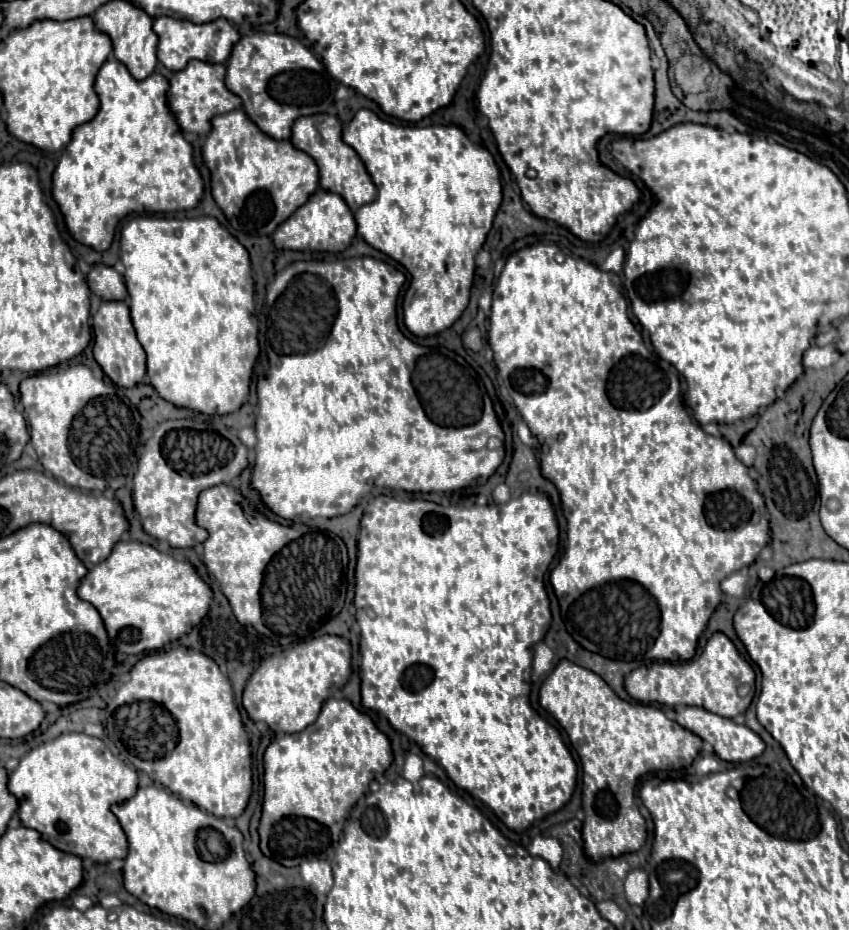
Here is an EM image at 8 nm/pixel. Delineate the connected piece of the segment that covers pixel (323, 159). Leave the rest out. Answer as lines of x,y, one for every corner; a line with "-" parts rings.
310,115
300,117
292,127
292,143
300,151
308,153
320,167
320,187
344,197
348,207
352,211
358,211
362,205
376,199
376,185
372,183
372,177
368,175
362,159
358,153
344,143
342,139
342,123
332,115

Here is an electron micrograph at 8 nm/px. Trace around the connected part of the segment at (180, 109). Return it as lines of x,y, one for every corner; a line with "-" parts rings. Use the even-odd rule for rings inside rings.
196,59
190,61
186,69
172,75
168,103
170,103
172,113
178,119
178,125
184,131
192,131
196,135
208,135
212,129
210,119
214,115
228,113
228,111
242,107
242,99
238,95
234,95
232,91
228,91
228,87
224,85
224,77
226,77
226,65
222,65
222,63
212,65
212,63
204,63
204,61
196,61

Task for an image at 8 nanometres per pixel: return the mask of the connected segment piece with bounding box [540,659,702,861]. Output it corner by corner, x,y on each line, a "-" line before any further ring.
562,659
544,679
540,705
566,729
582,761
582,809
586,813
582,839
586,855
598,861
638,851
646,841
646,821
634,801
636,781
654,769
690,767
702,749
702,739
670,721
658,707
622,701
600,675
568,659

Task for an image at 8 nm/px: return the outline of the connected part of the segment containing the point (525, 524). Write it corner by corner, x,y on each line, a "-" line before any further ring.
524,491
520,497
510,499
502,505
484,505
484,507
456,507
456,505
438,505
424,499
400,501
394,497
376,497
364,511
362,529
358,537
358,565
356,565
356,597
354,605
358,609
356,621
362,631
360,653
362,653
362,705
386,715
390,725
406,733
416,741
426,755
436,759
448,773
448,777
480,801
484,801
506,827
514,831
528,829
536,819
542,819
548,811
554,813
562,809
576,787
576,763
562,741
560,731
538,715
530,707
530,673
534,645
540,643
552,623
550,597
546,593
544,575
558,551
558,521
552,509
548,493

